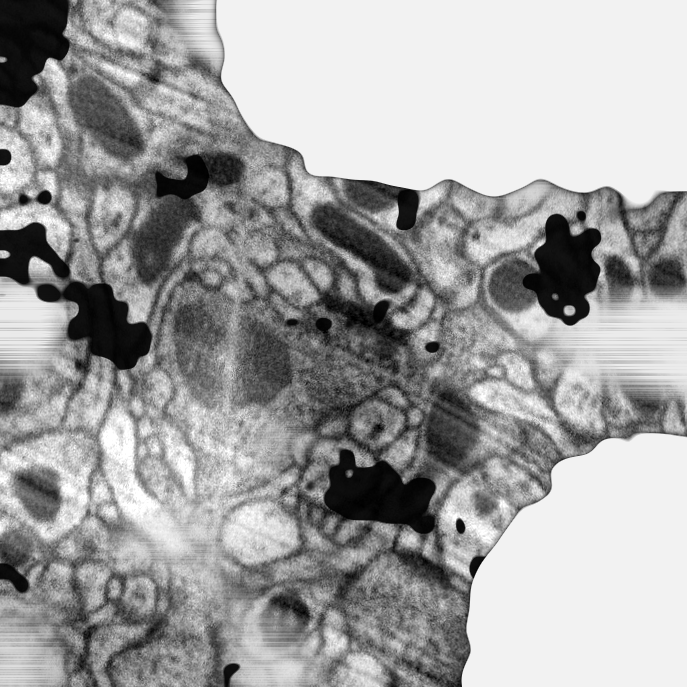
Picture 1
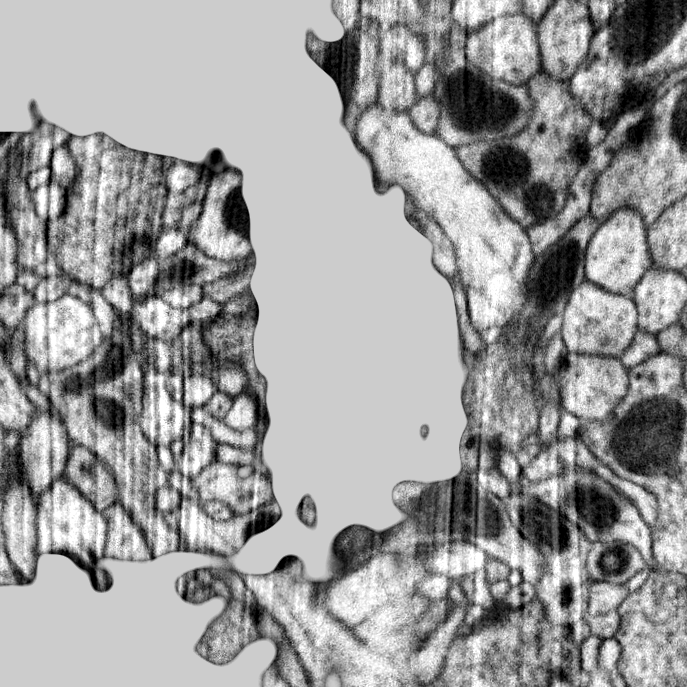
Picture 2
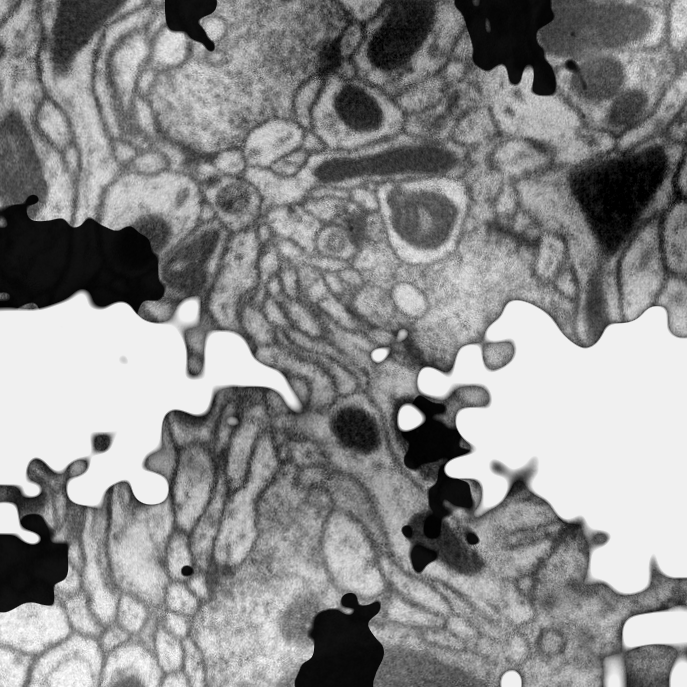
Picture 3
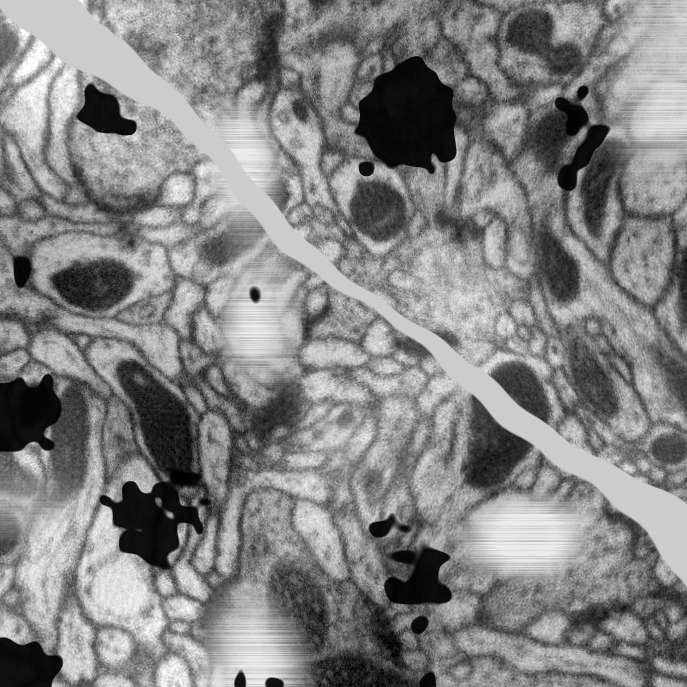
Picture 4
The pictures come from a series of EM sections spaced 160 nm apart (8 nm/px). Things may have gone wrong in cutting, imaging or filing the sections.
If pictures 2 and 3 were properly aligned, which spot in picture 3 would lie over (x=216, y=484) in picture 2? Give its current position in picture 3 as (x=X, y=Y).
(x=293, y=362)

